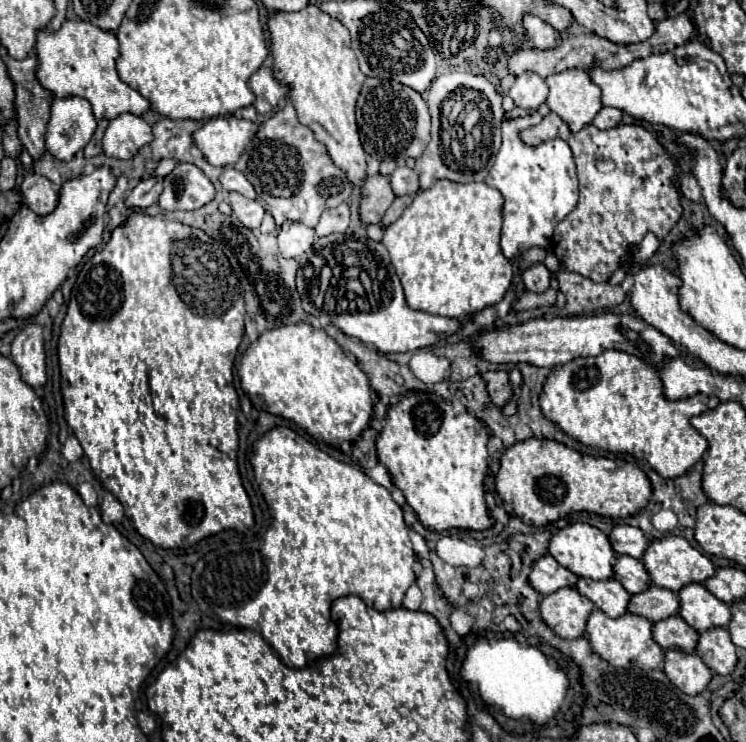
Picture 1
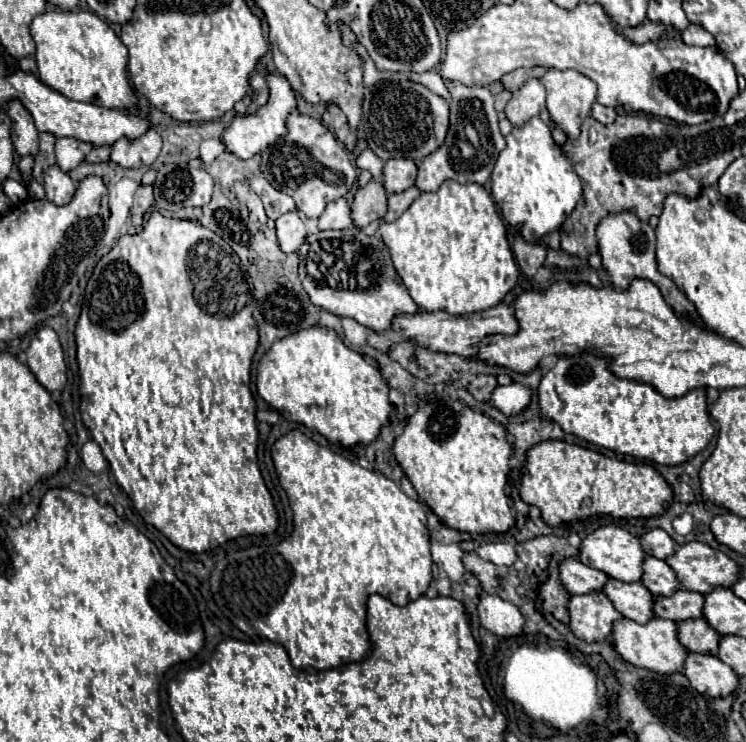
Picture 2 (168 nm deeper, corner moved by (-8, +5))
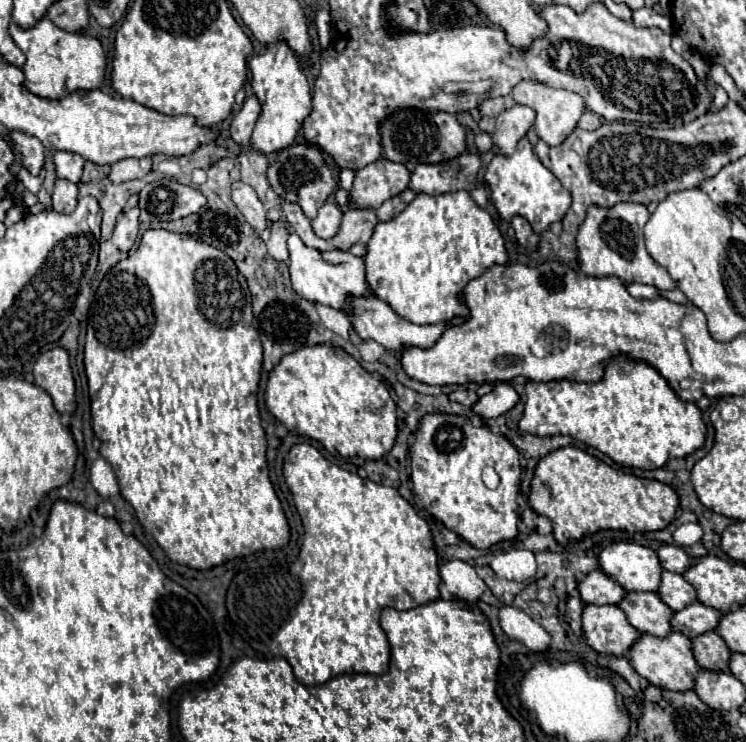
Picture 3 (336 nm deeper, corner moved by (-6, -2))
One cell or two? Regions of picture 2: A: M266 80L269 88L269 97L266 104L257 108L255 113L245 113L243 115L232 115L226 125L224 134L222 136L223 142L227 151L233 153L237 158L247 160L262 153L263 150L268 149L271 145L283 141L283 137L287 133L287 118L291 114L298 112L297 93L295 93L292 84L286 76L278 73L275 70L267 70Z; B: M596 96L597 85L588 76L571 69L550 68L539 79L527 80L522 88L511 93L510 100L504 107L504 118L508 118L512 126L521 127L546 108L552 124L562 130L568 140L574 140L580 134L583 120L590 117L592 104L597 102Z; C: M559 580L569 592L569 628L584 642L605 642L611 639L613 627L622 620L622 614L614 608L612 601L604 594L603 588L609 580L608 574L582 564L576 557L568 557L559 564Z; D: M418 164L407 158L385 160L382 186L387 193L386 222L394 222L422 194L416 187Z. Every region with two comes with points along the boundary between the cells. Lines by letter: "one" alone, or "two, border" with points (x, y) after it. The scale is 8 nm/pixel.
A: one
B: two, border (540, 79), (545, 90), (545, 106), (547, 108)
C: two, border (602, 591), (597, 590), (571, 595)
D: two, border (415, 185), (401, 191), (387, 195)

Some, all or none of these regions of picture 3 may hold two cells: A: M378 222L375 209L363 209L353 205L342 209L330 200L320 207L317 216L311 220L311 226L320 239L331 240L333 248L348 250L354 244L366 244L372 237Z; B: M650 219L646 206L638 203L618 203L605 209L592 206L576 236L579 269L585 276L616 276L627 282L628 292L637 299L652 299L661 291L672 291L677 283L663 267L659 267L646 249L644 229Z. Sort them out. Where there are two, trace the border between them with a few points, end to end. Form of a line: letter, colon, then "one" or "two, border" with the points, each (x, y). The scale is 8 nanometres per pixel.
A: two, border (344, 209), (339, 229), (331, 239)
B: two, border (627, 284), (629, 282), (647, 283), (652, 285), (658, 292)

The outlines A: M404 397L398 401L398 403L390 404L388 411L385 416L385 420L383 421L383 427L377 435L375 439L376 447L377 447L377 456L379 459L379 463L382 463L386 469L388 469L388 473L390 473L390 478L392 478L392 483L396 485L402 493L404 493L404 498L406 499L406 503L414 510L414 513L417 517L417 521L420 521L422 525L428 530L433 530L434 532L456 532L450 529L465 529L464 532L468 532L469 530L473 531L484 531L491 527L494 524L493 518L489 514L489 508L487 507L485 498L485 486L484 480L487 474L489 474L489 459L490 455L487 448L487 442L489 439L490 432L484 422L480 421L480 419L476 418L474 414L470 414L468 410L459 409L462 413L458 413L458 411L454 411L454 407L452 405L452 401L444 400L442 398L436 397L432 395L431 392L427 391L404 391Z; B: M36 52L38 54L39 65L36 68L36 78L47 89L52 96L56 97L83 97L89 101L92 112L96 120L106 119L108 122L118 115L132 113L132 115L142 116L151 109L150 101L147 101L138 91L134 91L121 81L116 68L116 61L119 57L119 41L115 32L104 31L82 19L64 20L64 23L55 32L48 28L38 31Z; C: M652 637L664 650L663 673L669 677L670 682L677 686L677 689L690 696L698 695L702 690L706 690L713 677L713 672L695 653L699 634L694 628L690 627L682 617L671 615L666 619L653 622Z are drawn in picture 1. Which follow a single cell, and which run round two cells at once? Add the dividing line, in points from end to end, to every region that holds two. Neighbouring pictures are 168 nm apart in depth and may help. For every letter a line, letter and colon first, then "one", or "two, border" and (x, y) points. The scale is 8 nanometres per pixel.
A: one
B: one
C: two, border (664, 651), (667, 648), (675, 648), (685, 652), (694, 652)

